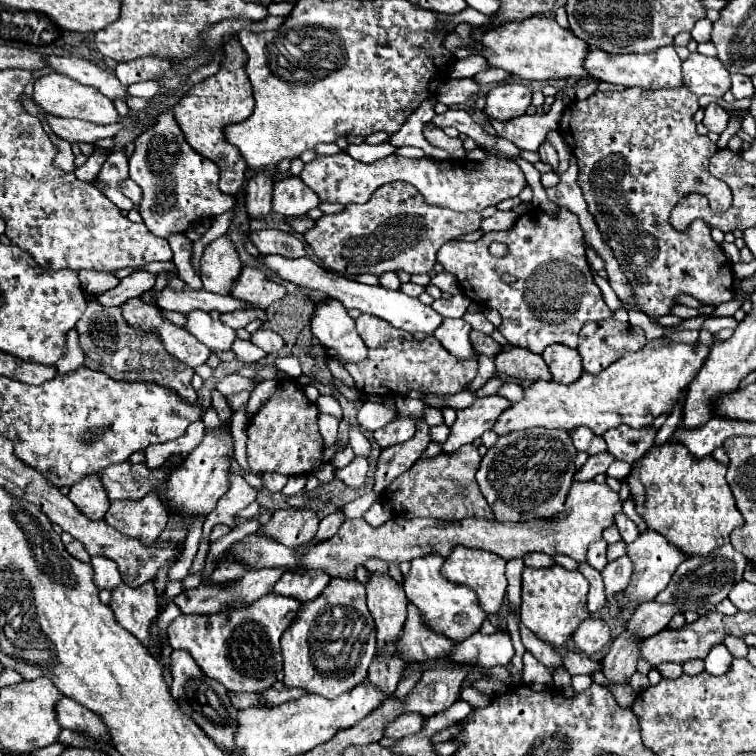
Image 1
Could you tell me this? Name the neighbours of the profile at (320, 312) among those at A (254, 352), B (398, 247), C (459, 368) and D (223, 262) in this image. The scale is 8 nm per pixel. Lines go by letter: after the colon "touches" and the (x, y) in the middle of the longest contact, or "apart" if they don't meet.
A: apart
B: apart
C: touches (364, 342)
D: apart

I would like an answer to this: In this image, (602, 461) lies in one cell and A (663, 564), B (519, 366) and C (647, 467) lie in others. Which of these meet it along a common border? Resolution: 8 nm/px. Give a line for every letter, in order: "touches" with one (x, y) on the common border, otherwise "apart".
A: apart
B: apart
C: apart

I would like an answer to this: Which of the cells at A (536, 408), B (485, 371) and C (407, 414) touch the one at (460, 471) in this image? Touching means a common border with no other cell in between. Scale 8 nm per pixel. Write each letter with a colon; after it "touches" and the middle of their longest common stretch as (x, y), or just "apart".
A: apart
B: apart
C: apart

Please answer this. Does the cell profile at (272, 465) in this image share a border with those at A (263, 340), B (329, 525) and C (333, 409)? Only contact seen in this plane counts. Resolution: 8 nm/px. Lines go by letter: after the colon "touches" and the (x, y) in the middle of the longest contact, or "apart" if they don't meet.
A: apart
B: apart
C: touches (317, 408)

